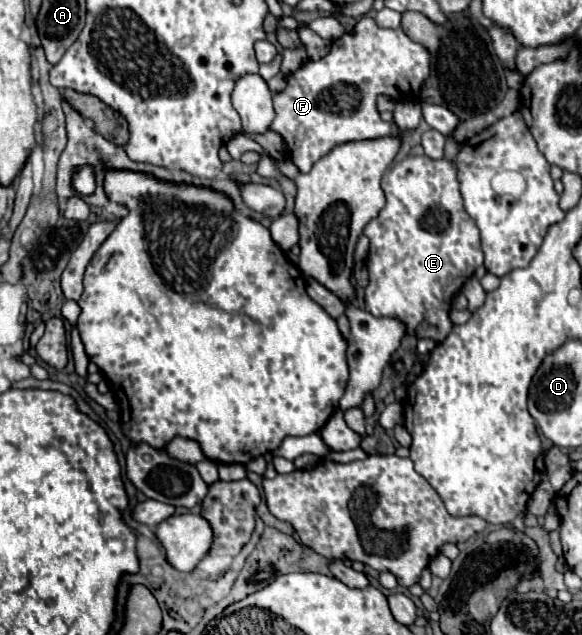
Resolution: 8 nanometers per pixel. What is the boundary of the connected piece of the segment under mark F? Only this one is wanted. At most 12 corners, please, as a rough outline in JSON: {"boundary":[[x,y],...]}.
{"boundary":[[361,17],[273,95],[299,171],[397,133],[375,101],[417,99],[431,53]]}

